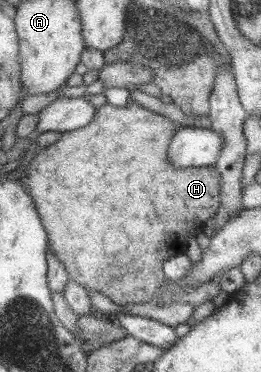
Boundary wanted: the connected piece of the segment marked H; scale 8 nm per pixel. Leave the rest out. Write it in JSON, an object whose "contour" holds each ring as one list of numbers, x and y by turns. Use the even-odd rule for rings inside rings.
{"contour":[[132,100,126,103,124,108,116,108,105,103,99,109,96,109,90,124,70,132,61,133,62,135,53,145,36,151,32,160,27,163,25,166,27,171,26,184,28,185,28,192,30,192,29,195,38,212,38,217,41,219,41,224,46,232,48,249,64,266,69,281,74,281,74,283,78,283,78,285,85,287,87,290,90,289,90,291,101,293,104,297,108,297,112,303,118,305,153,301,158,287,167,281,163,272,164,261,174,255,185,254,188,235,194,229,202,229,205,221,216,213,220,203,218,198,219,174,215,171,215,168,213,166,186,167,186,169,174,171,174,167,166,163,167,148,177,129,178,126,166,117,147,111]]}

